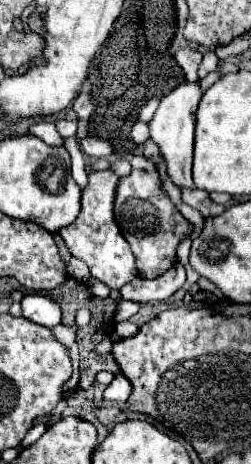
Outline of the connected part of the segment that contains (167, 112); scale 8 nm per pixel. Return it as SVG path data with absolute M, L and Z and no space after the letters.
M184 82L178 88L174 88L168 96L162 98L152 122L150 122L150 138L158 144L164 160L166 160L166 172L170 180L182 190L182 188L194 188L192 182L192 144L194 144L194 124L196 124L196 110L198 102L202 98L198 82L190 84Z

